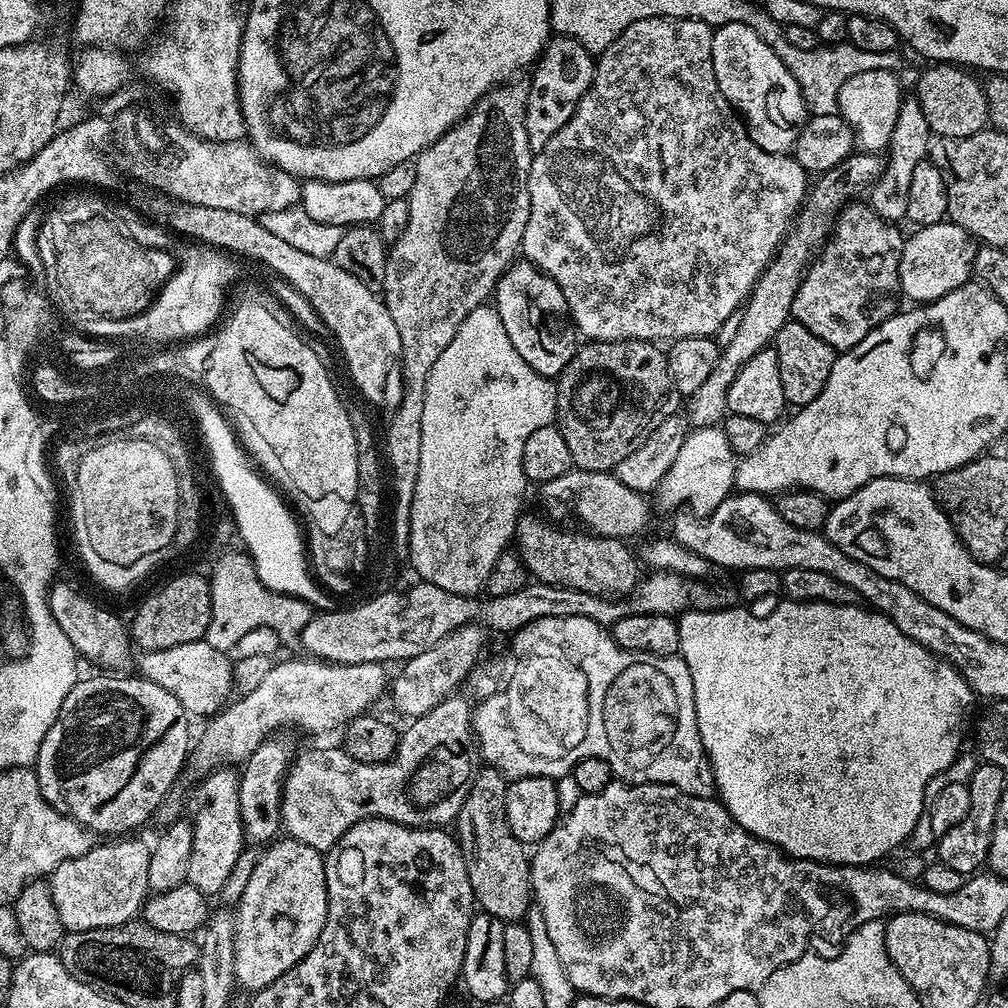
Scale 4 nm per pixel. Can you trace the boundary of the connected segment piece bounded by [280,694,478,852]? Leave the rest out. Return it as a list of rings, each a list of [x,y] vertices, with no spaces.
[[[460,694],[447,696],[434,710],[430,710],[425,716],[417,716],[411,721],[412,724],[405,732],[401,731],[398,736],[396,754],[391,760],[384,761],[383,764],[363,764],[357,759],[351,758],[343,747],[336,748],[314,748],[306,752],[301,751],[288,770],[288,775],[284,779],[283,798],[280,804],[281,827],[291,838],[294,838],[321,852],[327,852],[340,840],[342,834],[358,821],[369,819],[392,820],[395,824],[405,824],[407,828],[438,828],[448,826],[455,821],[456,815],[462,810],[462,802],[466,802],[466,794],[470,794],[470,786],[476,780],[478,771],[478,749],[476,747],[476,734],[472,730],[472,714],[474,708],[470,703],[460,697]]]

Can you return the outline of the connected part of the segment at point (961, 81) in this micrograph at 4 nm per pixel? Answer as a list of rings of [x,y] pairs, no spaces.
[[[947,62],[928,66],[916,84],[914,95],[930,122],[930,130],[936,136],[946,138],[966,138],[978,134],[989,127],[988,93],[983,83],[979,84],[971,71]]]

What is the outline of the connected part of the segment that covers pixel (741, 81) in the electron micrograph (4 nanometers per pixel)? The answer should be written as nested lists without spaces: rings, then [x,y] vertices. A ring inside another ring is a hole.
[[[722,24],[712,34],[712,61],[718,90],[742,117],[751,140],[767,152],[791,153],[810,113],[794,74],[782,66],[782,58],[750,26]]]

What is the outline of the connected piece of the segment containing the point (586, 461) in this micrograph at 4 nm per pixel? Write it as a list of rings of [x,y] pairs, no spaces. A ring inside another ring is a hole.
[[[594,340],[577,347],[576,353],[572,355],[572,360],[564,367],[563,372],[560,373],[554,384],[556,390],[556,418],[554,424],[555,427],[559,428],[562,438],[566,438],[566,446],[570,446],[573,465],[579,471],[612,472],[618,466],[618,462],[622,462],[622,458],[630,458],[630,454],[634,454],[634,450],[638,450],[638,446],[642,446],[647,442],[650,434],[654,434],[654,430],[658,430],[658,426],[662,426],[662,422],[666,422],[666,418],[677,415],[679,408],[676,407],[679,404],[681,407],[682,397],[676,391],[674,382],[670,378],[667,355],[663,351],[659,352],[656,348],[659,347],[647,340],[615,340],[614,342]]]

